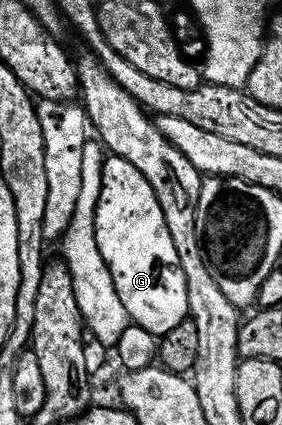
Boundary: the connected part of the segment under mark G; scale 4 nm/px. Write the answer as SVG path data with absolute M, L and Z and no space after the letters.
M114 155L103 162L103 186L97 207L97 247L101 247L101 255L111 269L113 283L117 287L117 295L121 295L121 303L125 303L125 311L134 324L161 339L173 331L177 323L188 320L189 291L185 271L181 271L179 266L177 247L173 247L173 235L169 235L161 203L157 203L157 195L153 195L149 179L145 179L145 175L141 175L133 163L125 163L125 159Z

